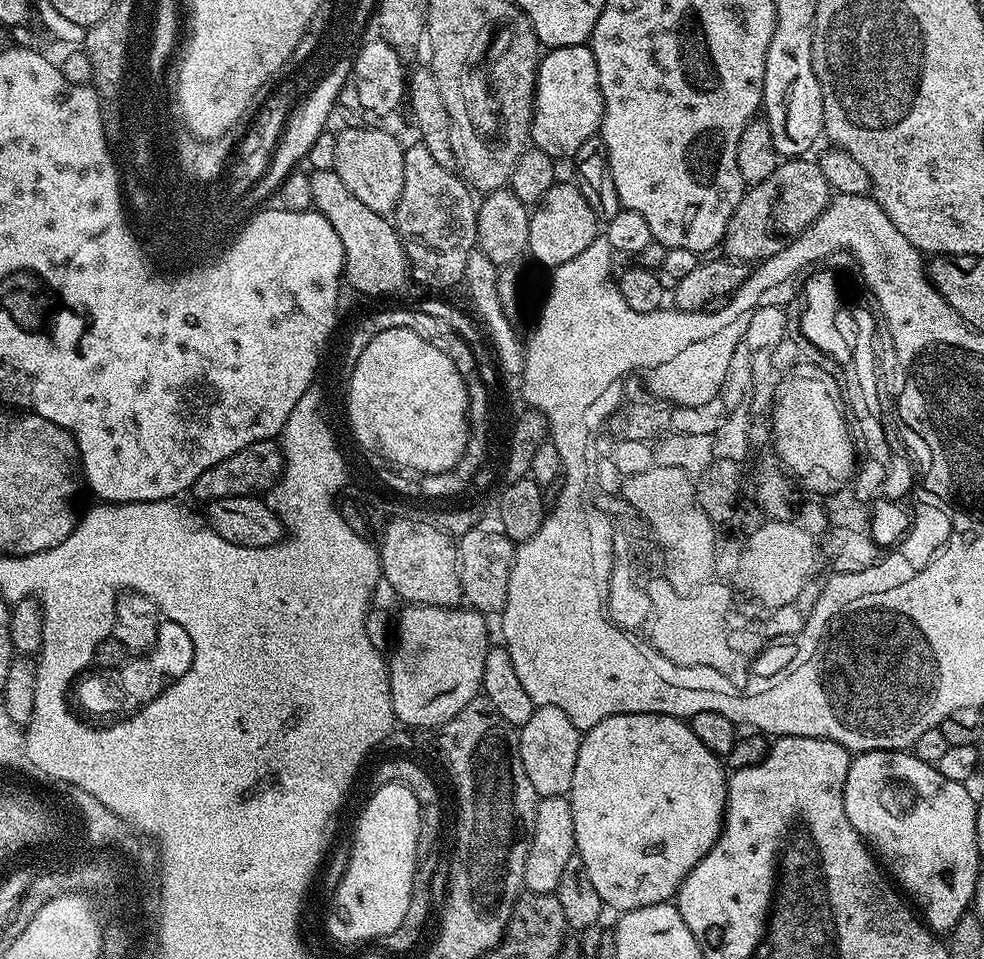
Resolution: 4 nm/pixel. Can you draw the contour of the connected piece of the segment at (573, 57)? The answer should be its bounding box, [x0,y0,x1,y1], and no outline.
[531,43,604,158]

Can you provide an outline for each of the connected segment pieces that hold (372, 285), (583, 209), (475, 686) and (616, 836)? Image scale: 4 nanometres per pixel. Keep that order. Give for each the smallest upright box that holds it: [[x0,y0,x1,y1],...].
[[310,171,410,296],[528,184,598,269],[387,603,488,724],[570,712,728,914]]

